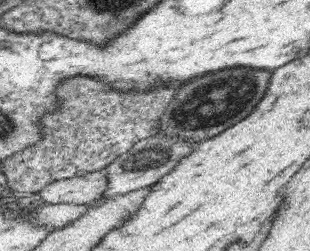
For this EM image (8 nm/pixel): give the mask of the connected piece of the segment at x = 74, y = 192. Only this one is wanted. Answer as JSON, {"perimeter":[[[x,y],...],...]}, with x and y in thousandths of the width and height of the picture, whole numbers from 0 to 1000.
{"perimeter":[[[339,673],[261,705],[194,713],[148,737],[126,777],[148,809],[284,809],[342,753]]]}

